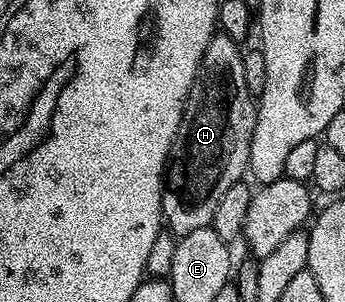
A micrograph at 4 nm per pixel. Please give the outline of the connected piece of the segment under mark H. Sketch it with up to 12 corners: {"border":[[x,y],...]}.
{"border":[[214,34],[167,162],[161,215],[212,226],[256,122],[242,50]]}

